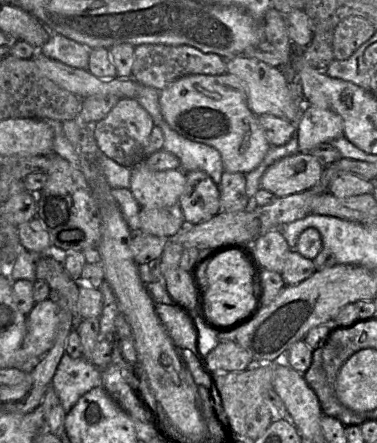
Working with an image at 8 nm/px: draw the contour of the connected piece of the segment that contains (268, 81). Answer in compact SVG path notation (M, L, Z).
M245 55L226 60L227 72L237 76L245 86L249 109L256 115L269 114L296 123L302 112L292 99L287 76L281 68L270 66L262 61Z

